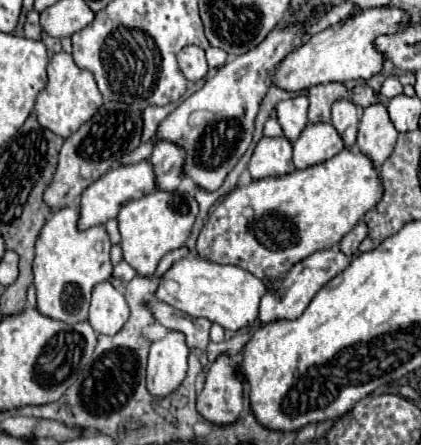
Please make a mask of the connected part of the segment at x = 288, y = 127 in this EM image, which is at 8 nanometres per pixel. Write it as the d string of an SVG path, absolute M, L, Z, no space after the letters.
M301 93L297 97L279 101L275 111L277 111L277 121L283 129L283 135L289 137L289 141L295 141L307 125L307 95Z

